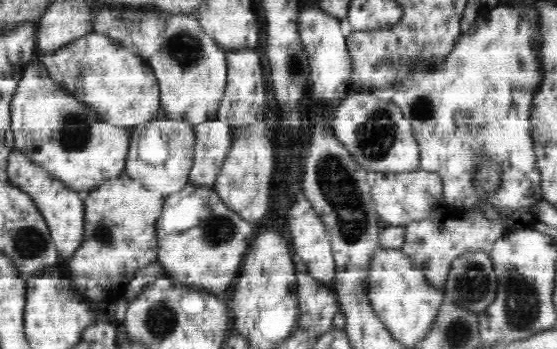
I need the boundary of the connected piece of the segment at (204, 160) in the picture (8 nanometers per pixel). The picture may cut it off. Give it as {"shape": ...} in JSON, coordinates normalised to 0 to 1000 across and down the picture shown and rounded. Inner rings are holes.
{"shape":[[[393,338],[348,361],[348,461],[341,519],[350,533],[382,539],[415,418],[415,364]]]}

